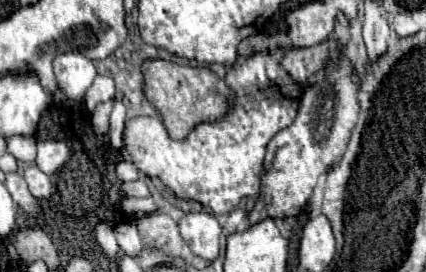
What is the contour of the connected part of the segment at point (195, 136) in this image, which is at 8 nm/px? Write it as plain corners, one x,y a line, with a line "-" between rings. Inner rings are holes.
274,48
268,52
252,54
240,66
234,66
234,68
230,66
224,76
224,82
230,88
226,116
222,116
222,120
216,120
216,122
196,124
194,130
190,130
190,134
184,140
172,140
158,116
138,116
130,120
124,128
124,144
136,168
150,178
158,176
178,198
198,200
200,204
208,206
214,214
232,212
242,198
258,196
266,146
278,130
294,122
298,104
300,104
300,84
280,66
284,56
286,56
286,50

